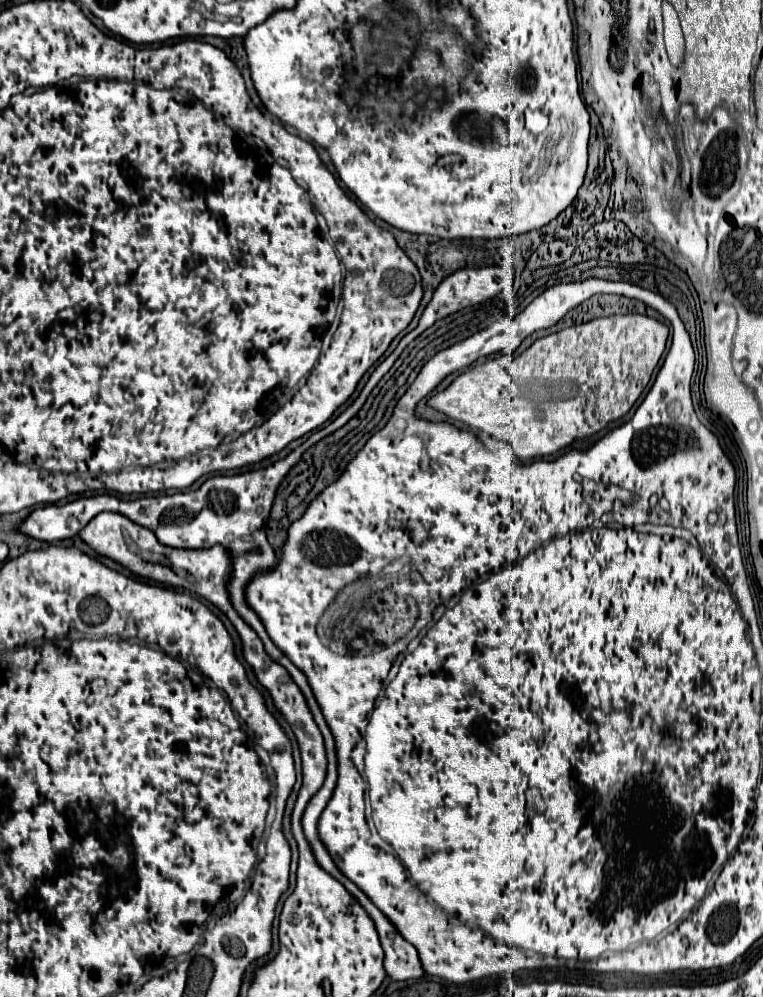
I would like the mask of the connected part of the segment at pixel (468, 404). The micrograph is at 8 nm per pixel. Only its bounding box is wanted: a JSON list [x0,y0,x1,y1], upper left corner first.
[428,313,668,461]

